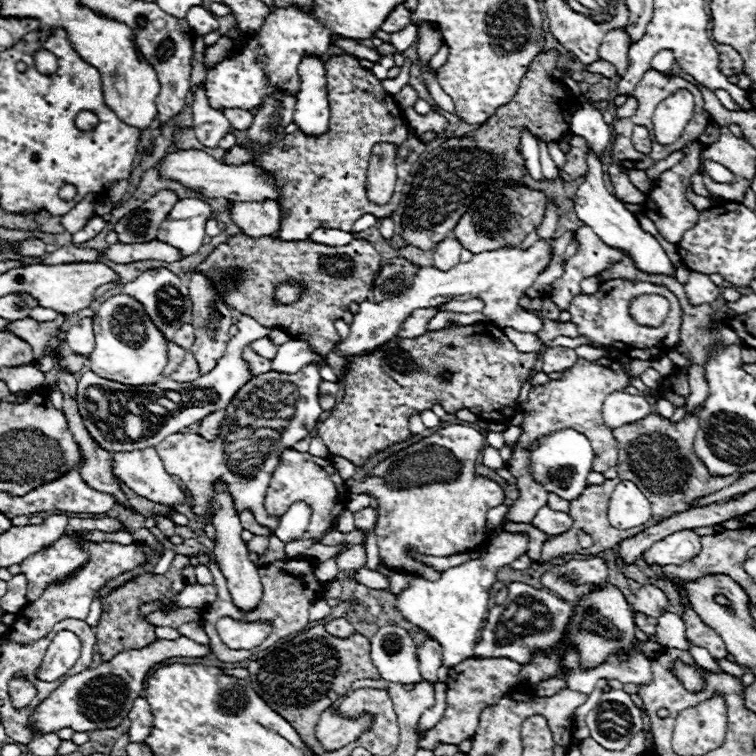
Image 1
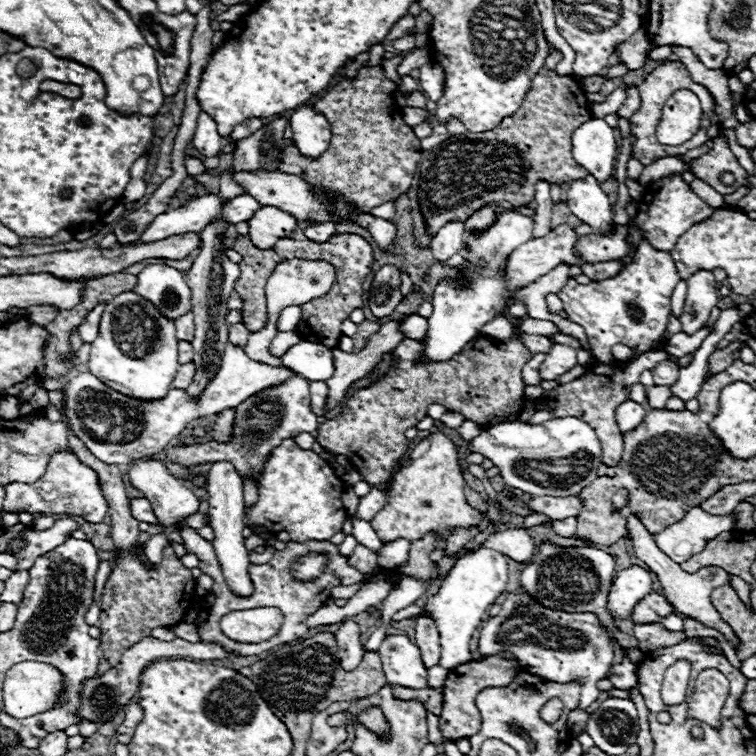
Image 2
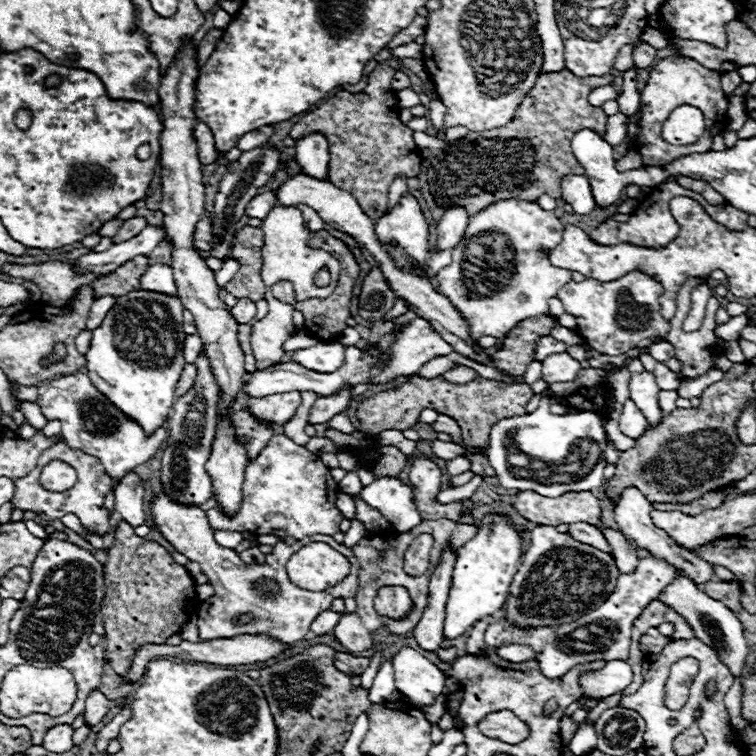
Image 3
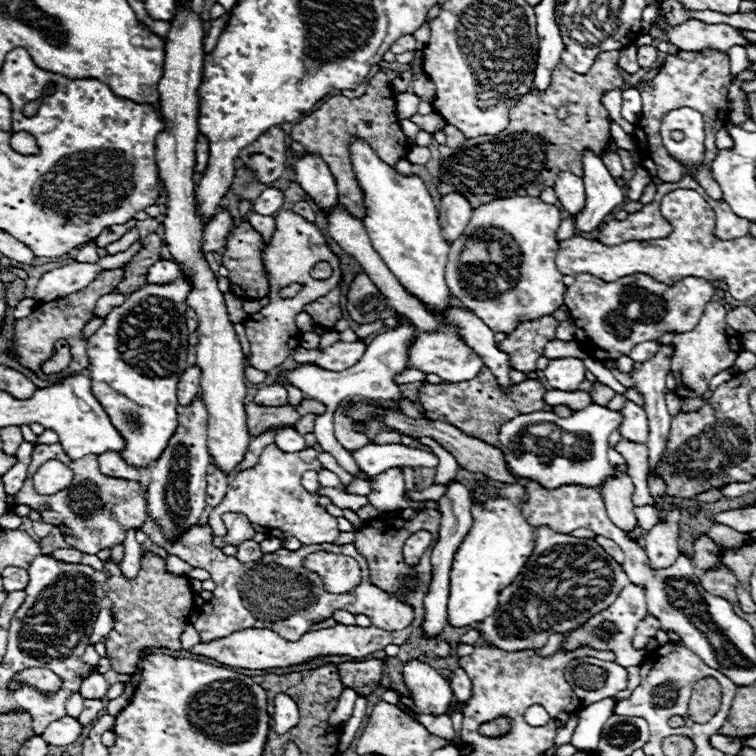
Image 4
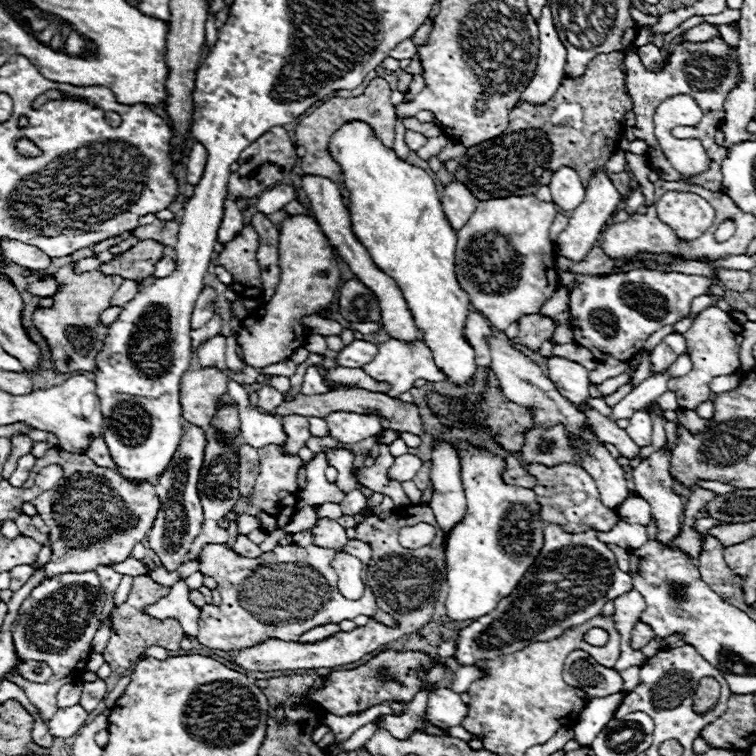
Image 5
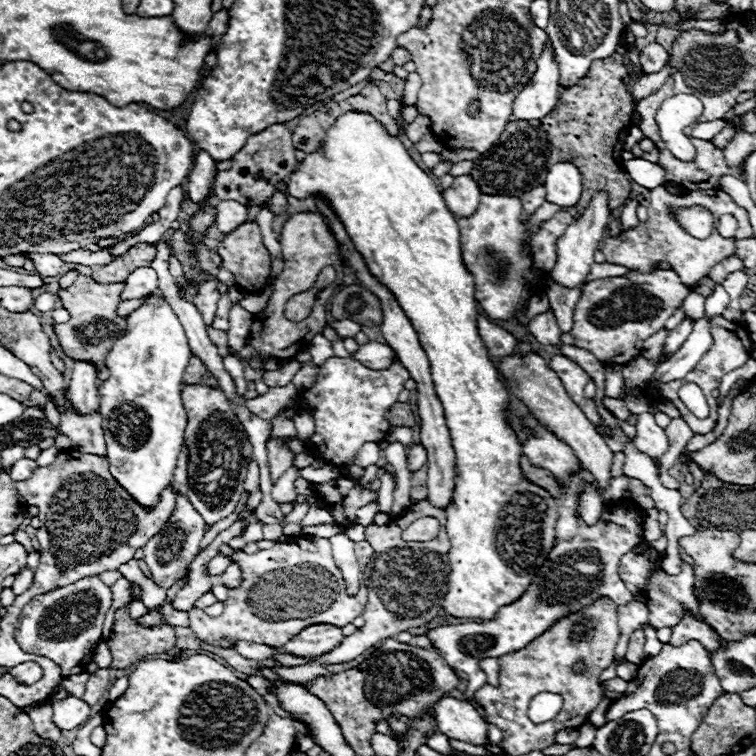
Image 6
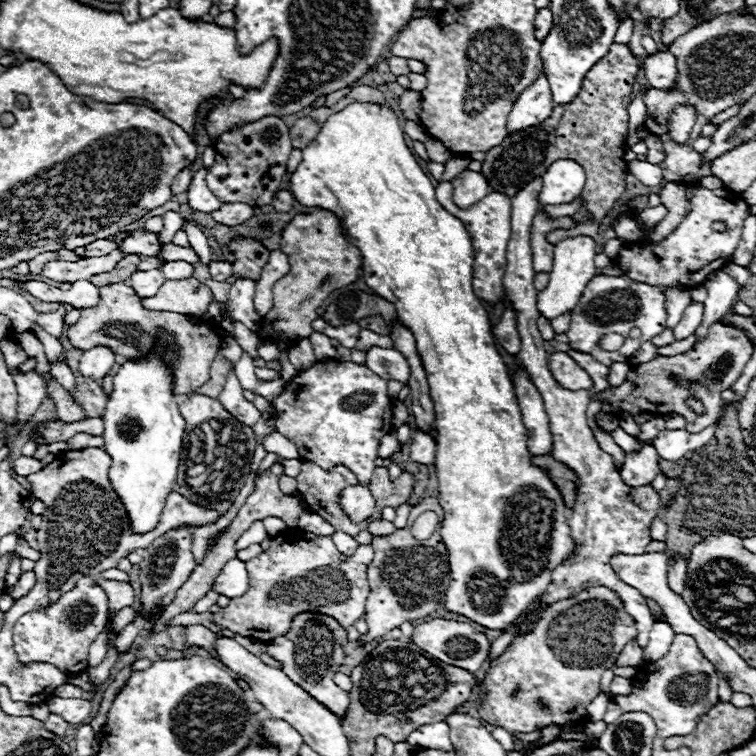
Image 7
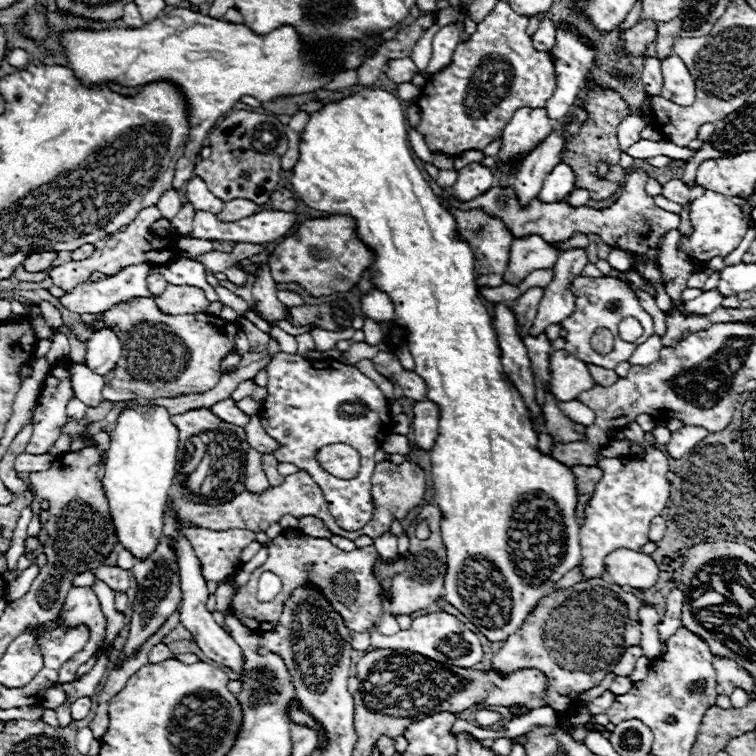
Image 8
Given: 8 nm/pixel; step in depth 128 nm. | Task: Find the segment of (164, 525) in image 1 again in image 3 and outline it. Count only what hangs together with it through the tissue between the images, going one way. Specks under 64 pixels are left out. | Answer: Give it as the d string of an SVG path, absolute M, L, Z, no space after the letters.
M132 470L128 472L114 490L114 508L120 514L124 522L128 522L132 528L138 528L144 524L144 484L142 478Z

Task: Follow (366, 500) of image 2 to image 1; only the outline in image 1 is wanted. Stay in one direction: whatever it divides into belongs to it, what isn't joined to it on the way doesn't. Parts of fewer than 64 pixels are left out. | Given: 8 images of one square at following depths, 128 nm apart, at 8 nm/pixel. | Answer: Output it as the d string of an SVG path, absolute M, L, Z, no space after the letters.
M368 506L368 508L362 508L362 510L354 512L354 524L356 524L356 528L362 528L362 530L374 528L374 524L376 524L376 508Z

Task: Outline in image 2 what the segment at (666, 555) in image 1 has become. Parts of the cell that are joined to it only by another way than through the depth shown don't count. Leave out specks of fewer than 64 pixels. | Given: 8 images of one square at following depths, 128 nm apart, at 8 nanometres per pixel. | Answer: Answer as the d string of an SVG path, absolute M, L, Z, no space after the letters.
M692 508L682 520L666 526L660 534L656 534L656 544L674 562L682 564L700 550L704 550L704 546L718 534L732 532L734 524L736 524L734 512L716 516L700 508Z

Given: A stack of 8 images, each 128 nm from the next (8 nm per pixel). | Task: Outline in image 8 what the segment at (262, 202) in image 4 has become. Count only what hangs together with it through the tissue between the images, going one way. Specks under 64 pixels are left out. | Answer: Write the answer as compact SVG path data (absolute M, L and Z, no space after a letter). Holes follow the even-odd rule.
M364 88L362 92L356 92L352 96L346 96L338 102L322 102L322 108L318 112L310 114L310 120L302 132L300 138L300 156L296 166L292 168L292 188L294 192L302 198L302 202L310 208L316 210L324 210L324 212L332 212L332 214L348 214L352 218L356 218L358 222L358 236L370 244L376 252L376 258L372 262L372 266L368 268L372 284L380 290L384 290L392 302L394 302L394 310L396 310L396 322L408 326L408 348L410 354L416 362L416 374L420 374L420 378L424 378L426 386L428 386L428 400L436 402L440 406L442 418L440 418L440 430L438 430L438 438L430 450L432 456L432 480L434 480L434 498L436 504L442 512L442 540L446 544L446 552L448 552L448 570L446 570L446 578L444 578L444 594L442 598L446 602L450 602L454 608L458 608L478 630L480 634L484 634L490 642L504 642L510 634L514 634L516 630L520 630L520 626L524 624L526 616L536 608L538 600L546 594L550 594L550 590L554 588L554 584L574 566L580 564L580 524L576 520L576 502L578 502L578 492L576 492L576 478L574 474L560 464L558 460L550 458L548 454L542 454L538 450L538 436L530 424L528 418L528 410L526 410L526 402L520 396L520 392L516 390L516 386L512 384L512 380L504 374L502 370L502 362L500 362L500 348L498 348L498 340L492 328L492 320L488 310L484 308L484 304L478 298L478 290L476 290L476 282L474 282L474 252L470 248L468 242L462 240L454 240L454 232L456 232L456 220L438 204L436 194L432 192L432 188L428 186L428 182L424 180L422 172L416 168L416 162L412 158L412 152L408 148L408 130L406 130L406 116L402 110L400 100L384 90L368 90ZM518 530L518 532L512 532ZM502 576L504 576L504 586L506 586L506 596L502 596ZM502 598L506 602L510 602L510 610L506 612L508 606L504 606L502 612Z

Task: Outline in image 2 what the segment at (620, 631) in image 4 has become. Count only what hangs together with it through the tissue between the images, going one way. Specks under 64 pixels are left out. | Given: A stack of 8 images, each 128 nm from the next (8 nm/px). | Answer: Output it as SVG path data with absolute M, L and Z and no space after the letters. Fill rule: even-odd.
M630 566L626 570L620 570L618 576L614 578L610 596L608 596L608 606L606 612L610 614L612 620L624 620L632 614L634 606L648 596L652 588L652 572L640 568L640 566ZM510 594L502 602L502 612L496 618L490 618L480 630L478 648L484 654L510 650L518 656L520 666L526 672L546 680L570 682L584 676L586 684L582 690L582 710L588 710L588 706L598 698L596 682L606 676L608 666L614 660L614 644L596 614L544 610L524 594Z

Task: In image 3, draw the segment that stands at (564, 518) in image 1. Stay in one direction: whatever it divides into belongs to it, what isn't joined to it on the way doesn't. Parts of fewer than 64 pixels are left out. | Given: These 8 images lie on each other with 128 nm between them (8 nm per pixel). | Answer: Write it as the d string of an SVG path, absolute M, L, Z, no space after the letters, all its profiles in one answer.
M578 522L578 524L572 524L570 526L570 532L568 532L572 538L576 538L578 542L586 542L590 546L596 546L608 554L612 554L612 546L608 544L608 540L602 536L602 532L590 524L584 524L584 522Z

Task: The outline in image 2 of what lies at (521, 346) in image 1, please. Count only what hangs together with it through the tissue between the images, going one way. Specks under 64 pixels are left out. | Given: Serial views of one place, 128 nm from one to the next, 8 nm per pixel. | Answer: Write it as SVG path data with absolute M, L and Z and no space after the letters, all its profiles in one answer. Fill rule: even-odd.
M498 318L498 320L488 322L488 326L484 326L482 332L486 336L490 336L490 338L504 338L504 340L508 340L512 336L512 326L510 326L510 322L506 318ZM524 334L522 340L524 340L524 346L526 346L532 354L538 354L538 352L544 352L544 354L546 354L546 352L554 346L554 342L552 342L550 338L538 336L538 334Z

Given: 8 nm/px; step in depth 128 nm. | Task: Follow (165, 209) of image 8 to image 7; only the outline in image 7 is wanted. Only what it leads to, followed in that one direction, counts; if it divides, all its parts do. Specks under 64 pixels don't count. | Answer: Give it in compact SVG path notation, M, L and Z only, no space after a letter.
M174 210L166 212L162 218L164 218L164 230L160 232L160 244L168 244L168 242L172 242L174 232L178 232L182 228L182 220L184 218Z

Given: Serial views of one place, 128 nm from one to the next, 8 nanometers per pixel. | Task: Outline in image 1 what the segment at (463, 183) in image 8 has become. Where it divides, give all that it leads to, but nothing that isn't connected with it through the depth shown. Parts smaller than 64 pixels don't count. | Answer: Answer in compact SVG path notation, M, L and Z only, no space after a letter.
M454 236L444 238L434 248L434 266L442 270L452 268L456 262L460 262L460 252L462 252L462 244Z

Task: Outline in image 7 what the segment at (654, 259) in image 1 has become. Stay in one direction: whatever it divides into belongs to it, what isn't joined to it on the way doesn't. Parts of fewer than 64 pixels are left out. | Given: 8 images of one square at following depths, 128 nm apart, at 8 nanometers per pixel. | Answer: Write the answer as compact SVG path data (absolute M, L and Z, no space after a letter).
M556 160L544 174L540 204L564 204L580 196L584 186L584 170L574 160Z

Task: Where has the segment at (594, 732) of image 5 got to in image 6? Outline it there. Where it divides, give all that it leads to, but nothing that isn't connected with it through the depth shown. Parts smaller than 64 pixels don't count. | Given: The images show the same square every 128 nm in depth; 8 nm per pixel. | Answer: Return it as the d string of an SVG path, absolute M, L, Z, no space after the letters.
M602 698L602 702L596 706L596 710L588 716L588 722L594 722L598 728L604 726L604 724L606 724L606 720L604 720L604 712L606 712L608 706L610 706L610 698Z

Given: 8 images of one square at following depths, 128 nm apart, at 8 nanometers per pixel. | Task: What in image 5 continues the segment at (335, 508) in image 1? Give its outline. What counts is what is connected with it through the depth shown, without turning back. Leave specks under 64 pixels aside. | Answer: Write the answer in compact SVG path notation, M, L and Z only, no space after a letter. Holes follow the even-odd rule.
M264 446L258 450L260 454L260 474L256 478L256 486L254 486L254 500L252 504L246 504L244 498L240 498L238 506L234 506L234 512L244 512L244 514L252 514L260 520L260 526L268 532L284 528L292 514L294 514L294 506L296 506L296 496L298 496L298 484L296 484L296 472L300 468L300 458L298 456L282 456L278 446ZM318 520L314 526L314 534L316 534L314 544L324 546L324 548L332 548L336 552L340 552L348 542L344 528L334 520Z

